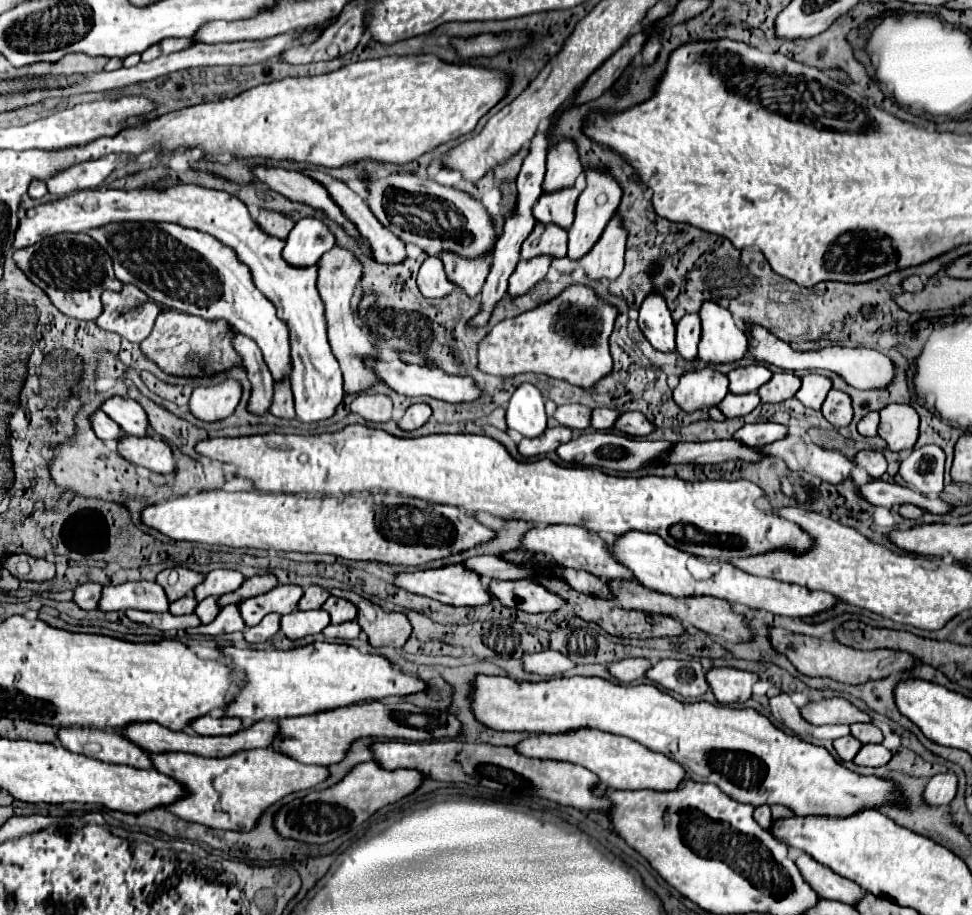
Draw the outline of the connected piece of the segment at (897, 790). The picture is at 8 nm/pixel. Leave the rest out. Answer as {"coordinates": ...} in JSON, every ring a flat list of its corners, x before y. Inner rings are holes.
{"coordinates":[[479,675,473,695,475,717,497,731,527,731,527,733,569,733,577,729,599,729,605,733,629,737,653,751,667,755,681,763,687,775,697,783,715,783,723,793,735,801,759,805,781,803,801,817,849,817,865,809,879,809,883,805,903,805,903,789,891,779,875,775,859,775,837,763,825,749,801,741,777,729,765,715,755,709,733,709,723,705,681,703,675,697,661,693,653,685,619,685,601,677,553,677,541,683,517,683,507,677]]}

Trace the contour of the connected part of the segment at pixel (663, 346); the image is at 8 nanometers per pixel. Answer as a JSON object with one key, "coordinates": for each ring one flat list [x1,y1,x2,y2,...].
{"coordinates":[[653,291,639,307,639,327,647,341,659,351,675,349,675,323,665,297]]}

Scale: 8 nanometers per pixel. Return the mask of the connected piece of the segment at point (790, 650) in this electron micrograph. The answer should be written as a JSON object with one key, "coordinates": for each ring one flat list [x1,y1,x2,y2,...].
{"coordinates":[[771,629,771,643,773,647,783,653,803,675,809,677,831,677,833,681,861,685,869,679,883,679,895,671,913,671,919,661,915,661,909,653,879,649,879,651,857,651,853,647,841,645,835,639,817,639,809,635,797,635,785,629]]}

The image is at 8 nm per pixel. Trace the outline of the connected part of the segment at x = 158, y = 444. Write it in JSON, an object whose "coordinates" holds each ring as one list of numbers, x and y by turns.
{"coordinates":[[123,437,119,441,119,453,127,461,155,473,167,475,175,469,171,447,165,441,155,441,151,437]]}

